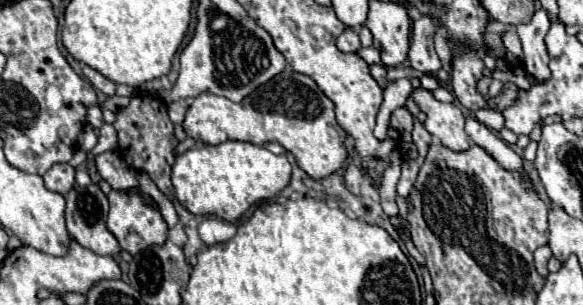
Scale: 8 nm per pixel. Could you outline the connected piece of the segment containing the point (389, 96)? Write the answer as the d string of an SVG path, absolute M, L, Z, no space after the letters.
M397 79L397 81L389 83L389 87L385 89L383 105L381 105L379 115L377 115L377 127L375 127L375 137L377 139L385 139L387 137L389 117L391 117L391 113L395 109L405 105L409 93L411 93L411 81L409 79Z

